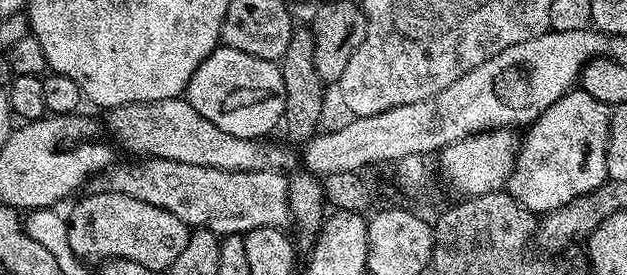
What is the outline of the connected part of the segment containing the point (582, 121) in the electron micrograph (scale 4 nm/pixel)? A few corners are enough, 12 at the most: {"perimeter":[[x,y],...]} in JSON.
{"perimeter":[[572,87],[526,126],[506,192],[542,215],[608,180],[608,102]]}

